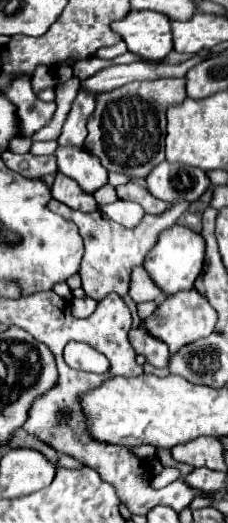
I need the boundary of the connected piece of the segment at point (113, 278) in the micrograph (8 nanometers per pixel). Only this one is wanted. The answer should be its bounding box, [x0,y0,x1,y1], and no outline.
[48,199,188,299]

